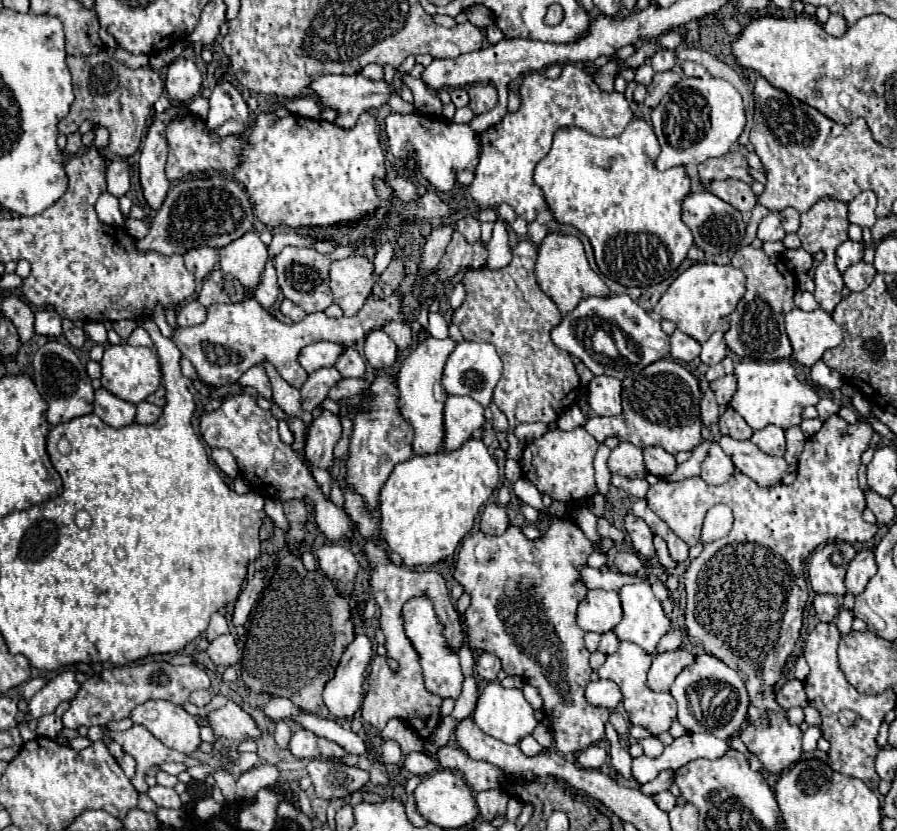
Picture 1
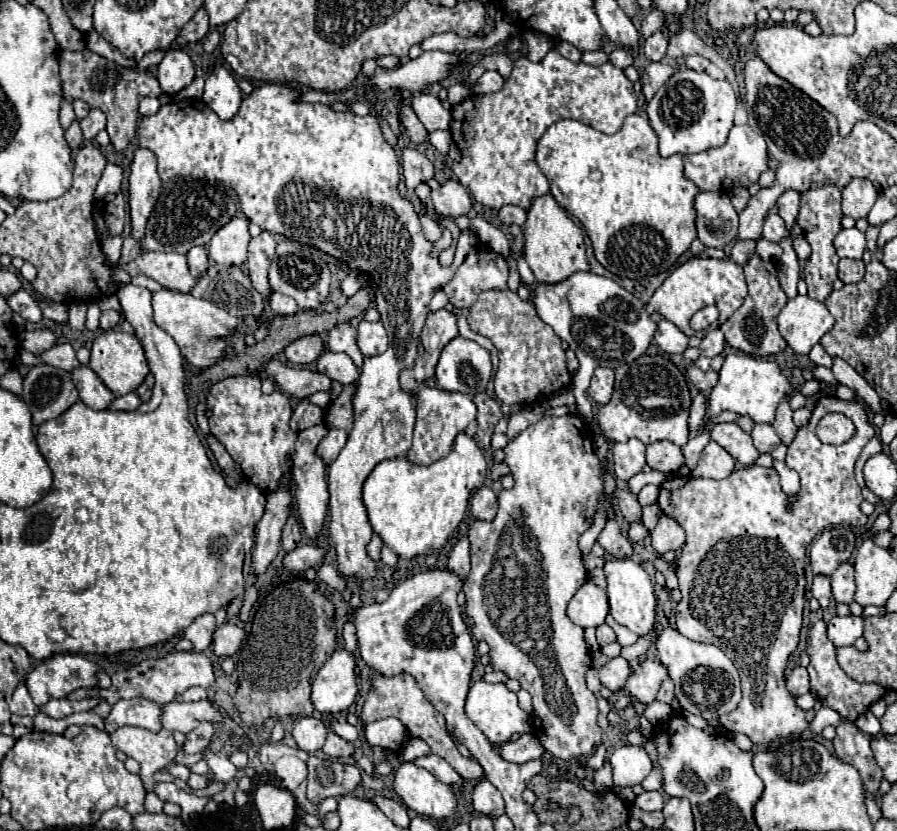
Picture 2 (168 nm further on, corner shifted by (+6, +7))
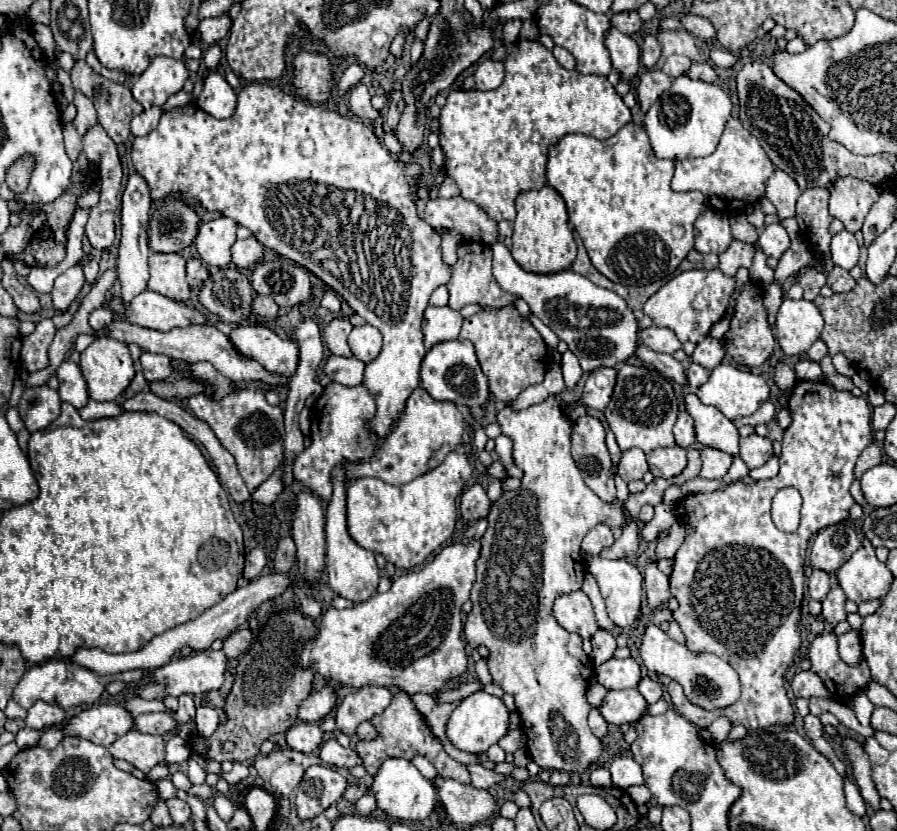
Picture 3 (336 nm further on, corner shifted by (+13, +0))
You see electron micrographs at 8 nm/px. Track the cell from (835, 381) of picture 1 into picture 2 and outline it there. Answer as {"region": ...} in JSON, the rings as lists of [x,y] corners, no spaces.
{"region":[[[815,344],[815,346],[813,346],[813,350],[809,352],[809,358],[813,360],[813,364],[827,366],[827,368],[833,364],[833,358],[823,350],[823,346],[821,346],[821,344]]]}

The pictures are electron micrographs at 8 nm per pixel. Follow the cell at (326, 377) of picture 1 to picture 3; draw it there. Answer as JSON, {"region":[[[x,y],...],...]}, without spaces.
{"region":[[[328,357],[326,363],[324,363],[324,375],[330,379],[330,381],[336,381],[340,385],[346,385],[346,387],[356,387],[362,383],[362,373],[364,373],[364,363],[358,361],[356,357]]]}

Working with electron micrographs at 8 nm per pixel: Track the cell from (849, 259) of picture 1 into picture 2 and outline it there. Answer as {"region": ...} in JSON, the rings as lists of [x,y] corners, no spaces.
{"region":[[[857,228],[841,230],[841,232],[835,236],[835,248],[837,248],[839,258],[861,260],[861,258],[863,258],[863,252],[865,252],[865,248],[867,248],[865,234],[859,232]]]}

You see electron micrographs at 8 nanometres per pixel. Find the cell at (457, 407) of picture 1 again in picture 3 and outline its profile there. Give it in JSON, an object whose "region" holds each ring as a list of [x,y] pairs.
{"region":[[[330,383],[312,407],[312,445],[304,449],[300,457],[296,457],[294,479],[304,483],[314,495],[330,501],[332,467],[344,459],[362,459],[362,465],[350,467],[354,477],[378,477],[382,481],[388,481],[390,485],[402,485],[404,481],[412,481],[440,465],[440,461],[444,461],[444,457],[462,443],[462,435],[466,431],[466,421],[456,405],[450,401],[432,399],[424,387],[416,387],[414,393],[408,397],[404,415],[386,441],[378,441],[366,429],[366,421],[368,417],[372,417],[374,411],[376,405],[364,385],[344,387]]]}

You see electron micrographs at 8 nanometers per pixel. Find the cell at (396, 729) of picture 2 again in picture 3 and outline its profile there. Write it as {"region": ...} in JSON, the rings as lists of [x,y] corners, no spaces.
{"region":[[[362,721],[358,731],[356,731],[356,735],[358,735],[360,741],[372,741],[372,739],[378,737],[378,731],[374,729],[374,725],[370,721]]]}

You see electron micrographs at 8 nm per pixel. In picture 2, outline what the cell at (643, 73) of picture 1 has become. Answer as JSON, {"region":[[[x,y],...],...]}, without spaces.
{"region":[[[615,48],[615,50],[609,54],[609,62],[611,62],[613,66],[619,66],[619,68],[623,70],[623,68],[627,68],[627,66],[633,64],[633,58],[631,58],[631,54],[629,54],[627,50]]]}

